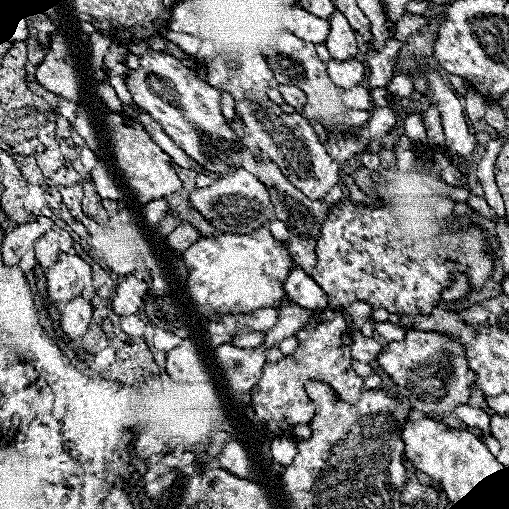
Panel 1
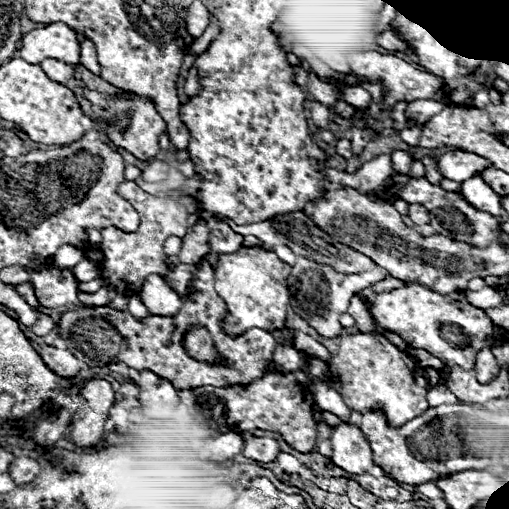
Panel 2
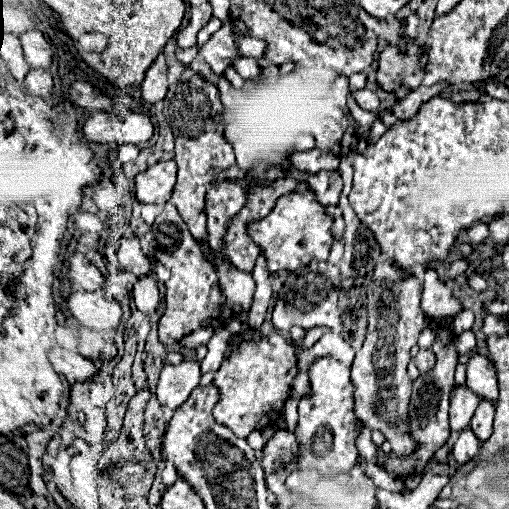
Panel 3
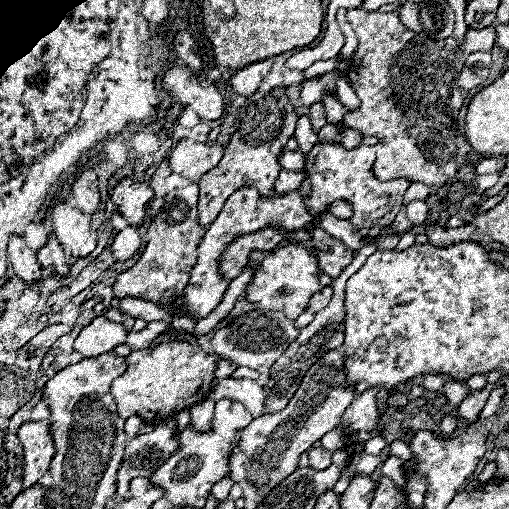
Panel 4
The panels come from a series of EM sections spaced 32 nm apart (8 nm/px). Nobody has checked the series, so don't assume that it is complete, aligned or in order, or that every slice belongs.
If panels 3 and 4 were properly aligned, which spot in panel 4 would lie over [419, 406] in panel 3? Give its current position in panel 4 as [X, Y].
[289, 493]

